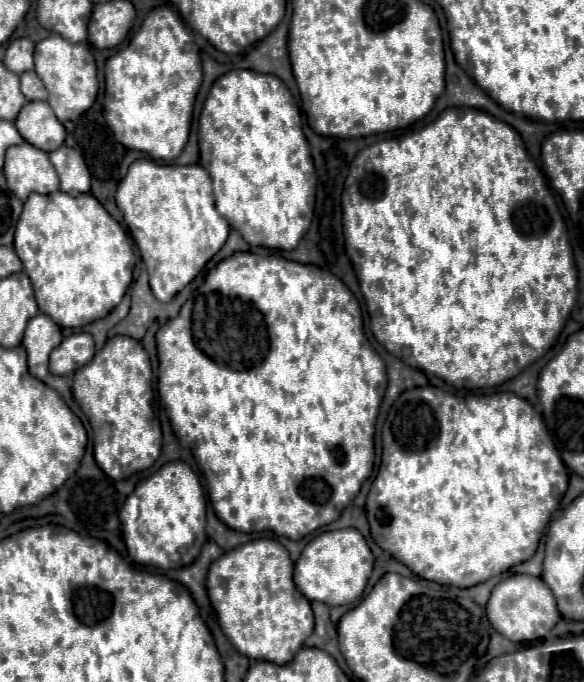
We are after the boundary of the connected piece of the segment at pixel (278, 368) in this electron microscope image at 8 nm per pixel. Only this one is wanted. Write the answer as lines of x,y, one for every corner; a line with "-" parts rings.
236,251
236,253
232,253
230,257
226,257
224,261
216,263
216,267
206,273
202,285
198,287
196,297
190,297
190,299
182,305
180,313
158,329
158,333
156,333
156,347
158,347
158,361
160,361
160,365
158,365
158,393
160,393
160,401
162,401
162,405
166,407
166,413
168,413
168,417
170,417
172,429
178,440
180,441
182,438
184,438
185,441
194,440
194,445
196,445
196,449
194,449
194,459
198,461
198,465
200,465
200,469
202,469
202,473
204,473
204,477
206,477
210,501
216,503
214,507
218,507
218,509
214,509
214,511
216,511
218,519
220,519
224,525
228,525
228,527
234,529
234,531
244,531
244,533
252,533
252,531
272,531
272,533
276,533
276,535
288,537
288,539
302,539
304,535
312,533
314,529
324,527
324,525
328,525
328,523
332,523
332,521
336,521
336,519
340,517
342,509
348,505
350,499
356,497
356,493
360,491
362,483
370,477
370,471
372,471
372,465
374,465
374,423
376,423
376,417
378,417
378,407
380,407
382,395
384,395
384,391
386,391
388,379
386,379
384,361
382,361
380,355
372,349
370,341
364,337
364,331
362,331
362,315
360,315
358,301
356,301
356,297
352,295
352,291
350,291
336,275
332,275
330,271
320,269
320,267
316,267
316,265
304,265
304,263
288,261
288,259
280,257
280,255
256,255
256,253

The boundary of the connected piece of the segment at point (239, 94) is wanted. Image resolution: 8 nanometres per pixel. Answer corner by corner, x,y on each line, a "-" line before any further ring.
250,69
228,71
218,77
204,101
198,121
200,165
210,173
218,213
250,245
292,251
310,227
314,215
314,163
308,141
302,133
300,109
288,87
274,75
260,75

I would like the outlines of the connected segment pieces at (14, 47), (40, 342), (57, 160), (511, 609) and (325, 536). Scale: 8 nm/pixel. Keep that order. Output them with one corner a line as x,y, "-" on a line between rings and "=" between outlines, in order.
20,37
10,43
4,55
4,65
14,73
24,73
34,69
34,43
28,37
=
38,313
28,321
22,345
28,351
28,367
34,377
44,379
48,375
48,355
54,347
60,345
60,341
62,341
60,327
52,323
48,315
=
62,145
50,153
50,161
60,177
60,191
66,191
70,195
90,191
88,167
76,149
=
510,575
500,581
488,599
486,615
492,627
510,641
536,641
550,633
550,629
558,623
560,613
556,609
556,601
548,585
540,577
532,575
=
350,527
340,531
326,531
314,537
302,551
300,559
294,565
294,583
310,601
322,601
326,605
346,605
362,595
372,567
374,555
358,529

